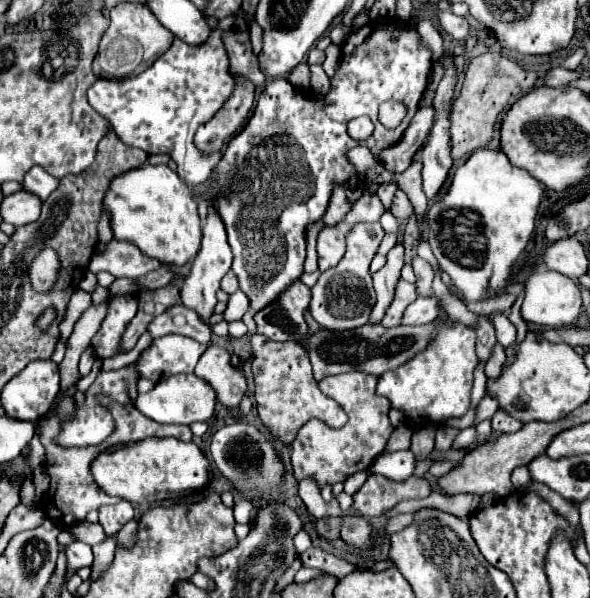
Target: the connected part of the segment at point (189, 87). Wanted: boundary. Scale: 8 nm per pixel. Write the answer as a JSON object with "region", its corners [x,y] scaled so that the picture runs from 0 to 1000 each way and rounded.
{"region":[[[385,27],[344,77],[324,80],[314,70],[297,67],[290,80],[232,130],[168,130],[147,151],[151,174],[188,204],[208,241],[239,247],[249,258],[286,258],[300,274],[303,298],[317,311],[347,304],[376,263],[375,254],[361,254],[354,261],[341,258],[327,241],[327,227],[337,207],[358,201],[398,151],[385,84],[378,77],[378,50],[395,50],[395,40],[398,27]]]}

